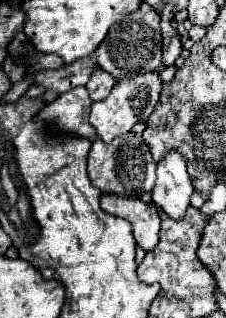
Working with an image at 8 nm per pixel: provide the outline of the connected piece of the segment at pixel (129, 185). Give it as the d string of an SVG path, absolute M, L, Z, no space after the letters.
M125 133L109 145L103 143L101 139L95 139L89 151L87 173L91 183L99 187L103 193L115 193L123 197L141 197L143 193L151 191L155 185L155 163L151 151L147 143L133 133Z

